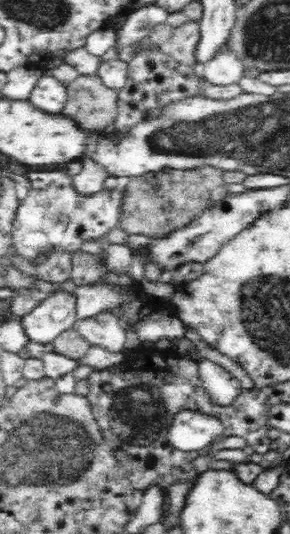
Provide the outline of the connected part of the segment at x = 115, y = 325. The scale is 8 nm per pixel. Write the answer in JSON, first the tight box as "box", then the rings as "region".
{"box":[73,310,127,352],"region":[[[103,310],[92,317],[78,320],[73,328],[92,346],[105,347],[108,351],[124,352],[127,323],[112,311]]]}

